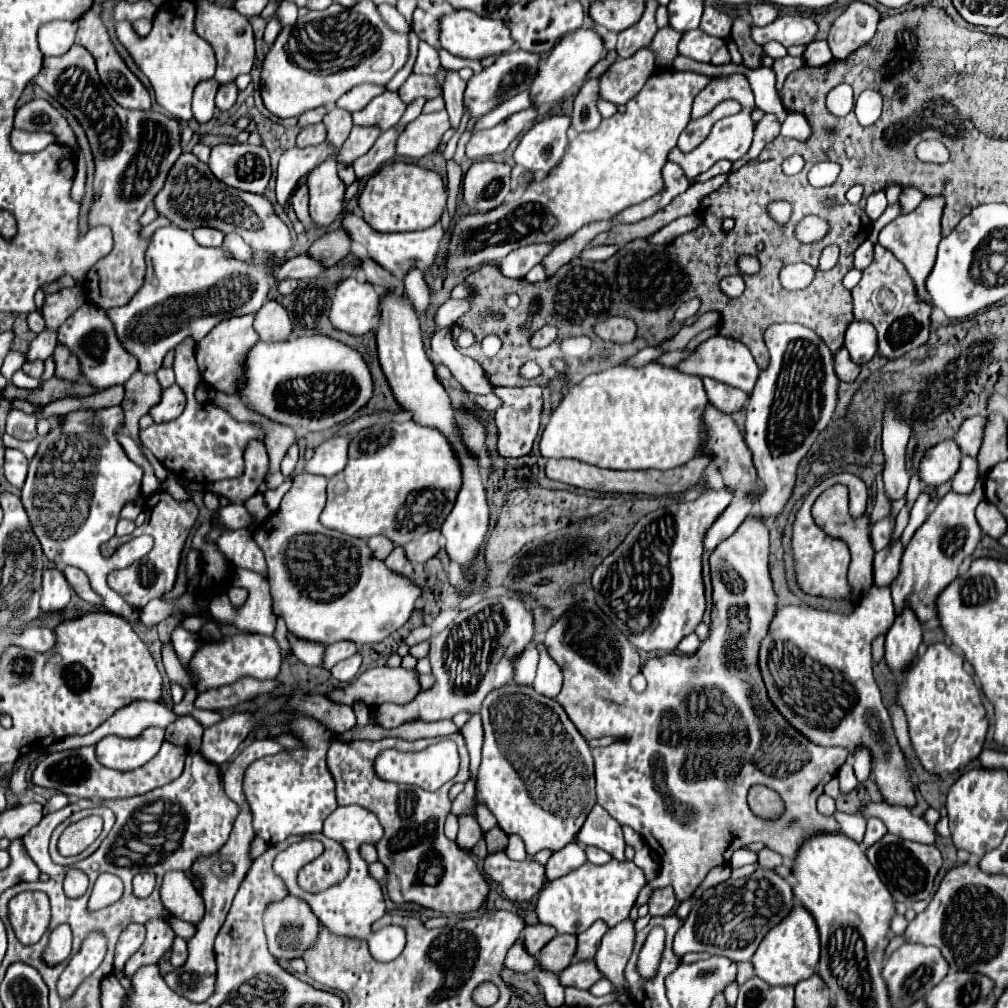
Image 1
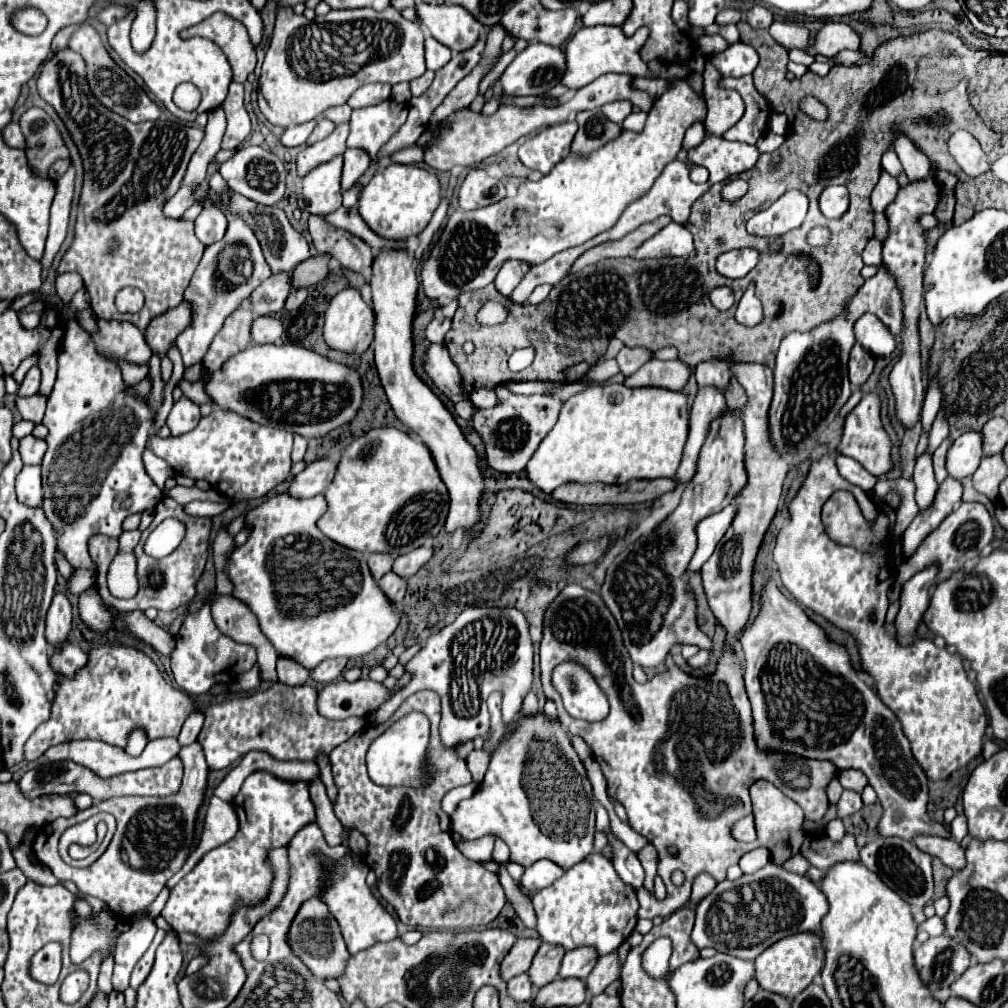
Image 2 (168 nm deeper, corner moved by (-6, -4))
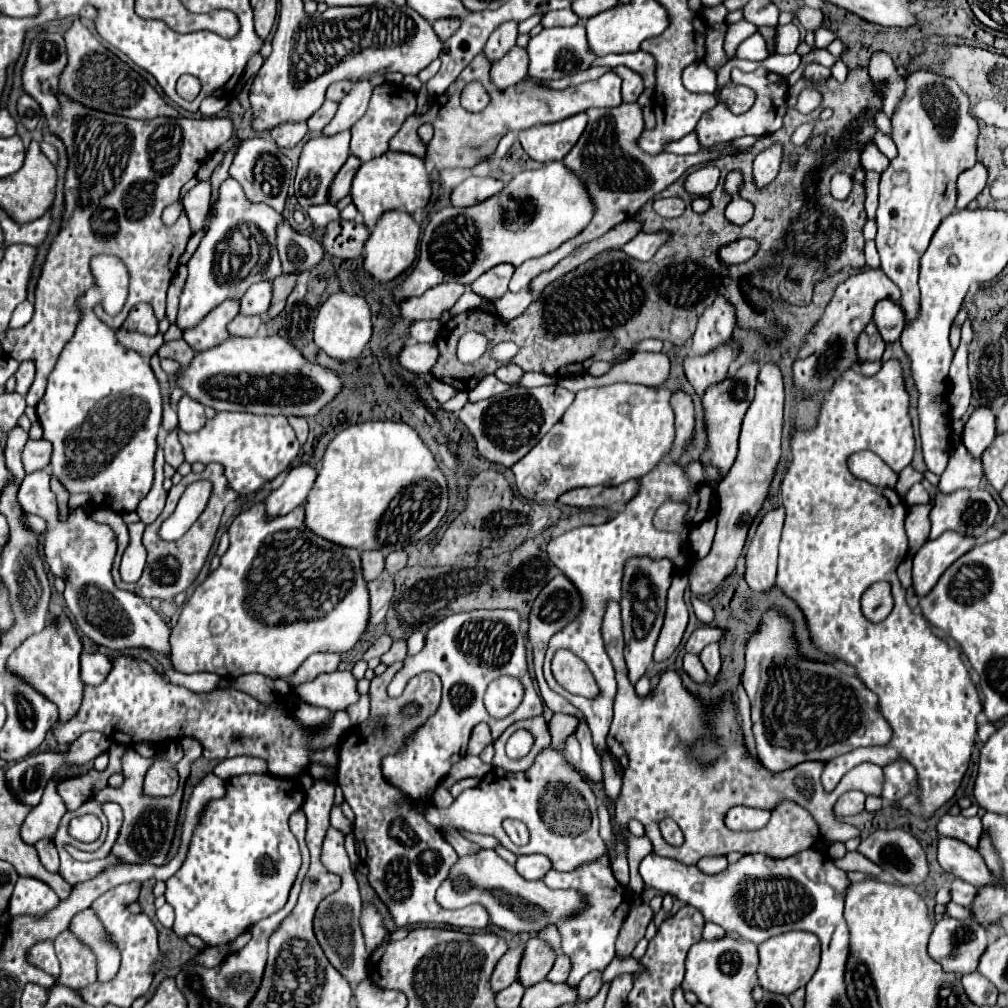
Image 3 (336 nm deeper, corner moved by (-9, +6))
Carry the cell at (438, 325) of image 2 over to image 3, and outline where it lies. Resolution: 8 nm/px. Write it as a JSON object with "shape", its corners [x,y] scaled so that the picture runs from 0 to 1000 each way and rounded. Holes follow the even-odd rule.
{"shape":[[[425,316],[425,318],[411,318],[409,324],[407,324],[407,334],[411,338],[431,338],[435,334],[435,328],[437,328],[437,318],[435,316]]]}

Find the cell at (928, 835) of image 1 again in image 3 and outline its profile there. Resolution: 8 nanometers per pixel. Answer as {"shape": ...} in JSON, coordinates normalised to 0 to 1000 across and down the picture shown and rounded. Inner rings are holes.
{"shape":[[[933,830],[931,834],[931,856],[940,866],[946,866],[948,870],[964,876],[966,880],[974,880],[980,876],[990,876],[972,846],[964,840],[960,840],[956,834],[944,832],[944,830]]]}

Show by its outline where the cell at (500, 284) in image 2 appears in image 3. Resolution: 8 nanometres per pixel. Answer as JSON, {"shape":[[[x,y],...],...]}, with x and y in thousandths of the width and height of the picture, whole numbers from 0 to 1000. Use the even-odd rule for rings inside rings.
{"shape":[[[496,261],[492,265],[488,265],[488,269],[482,269],[480,273],[476,273],[476,277],[472,277],[472,281],[468,281],[468,289],[480,295],[496,295],[504,289],[504,281],[506,275],[510,271],[510,263],[504,261]]]}

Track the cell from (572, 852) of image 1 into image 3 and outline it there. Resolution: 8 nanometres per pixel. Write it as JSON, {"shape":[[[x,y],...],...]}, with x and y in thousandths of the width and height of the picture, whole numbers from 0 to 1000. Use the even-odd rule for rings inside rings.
{"shape":[[[518,848],[512,854],[512,864],[520,872],[540,872],[540,868],[548,862],[548,856],[542,848]]]}

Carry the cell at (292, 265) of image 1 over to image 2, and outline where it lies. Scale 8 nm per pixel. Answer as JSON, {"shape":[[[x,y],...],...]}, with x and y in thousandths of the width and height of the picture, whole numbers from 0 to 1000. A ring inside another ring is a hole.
{"shape":[[[275,271],[275,273],[269,273],[267,279],[261,279],[261,283],[257,283],[249,295],[247,295],[247,303],[249,303],[249,309],[253,314],[259,314],[259,313],[271,313],[271,311],[277,311],[283,303],[283,297],[287,293],[287,273],[289,271]]]}

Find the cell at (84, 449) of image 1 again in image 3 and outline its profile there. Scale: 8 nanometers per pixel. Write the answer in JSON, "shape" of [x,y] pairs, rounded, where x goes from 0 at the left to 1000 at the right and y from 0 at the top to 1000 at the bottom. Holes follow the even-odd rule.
{"shape":[[[91,289],[75,299],[79,320],[60,350],[36,408],[44,436],[54,443],[52,471],[63,485],[69,491],[87,489],[91,505],[127,509],[147,491],[153,477],[161,392],[149,360],[117,340],[113,328],[95,314],[93,303]]]}

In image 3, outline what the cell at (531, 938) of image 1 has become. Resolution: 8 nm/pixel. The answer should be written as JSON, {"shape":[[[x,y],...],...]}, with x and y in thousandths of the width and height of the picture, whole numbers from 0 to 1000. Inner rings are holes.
{"shape":[[[508,939],[508,941],[504,941],[504,943],[496,949],[496,953],[494,953],[494,957],[492,957],[490,965],[488,965],[488,981],[490,981],[492,985],[512,973],[518,945],[520,945],[520,939]]]}

